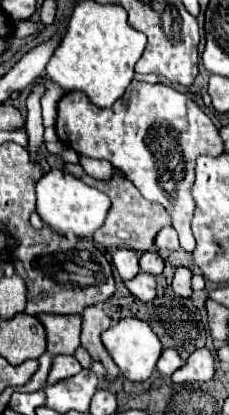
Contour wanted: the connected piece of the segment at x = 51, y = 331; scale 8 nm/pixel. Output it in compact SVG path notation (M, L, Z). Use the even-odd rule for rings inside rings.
M37 315L47 329L47 351L51 355L73 355L79 347L81 315Z

